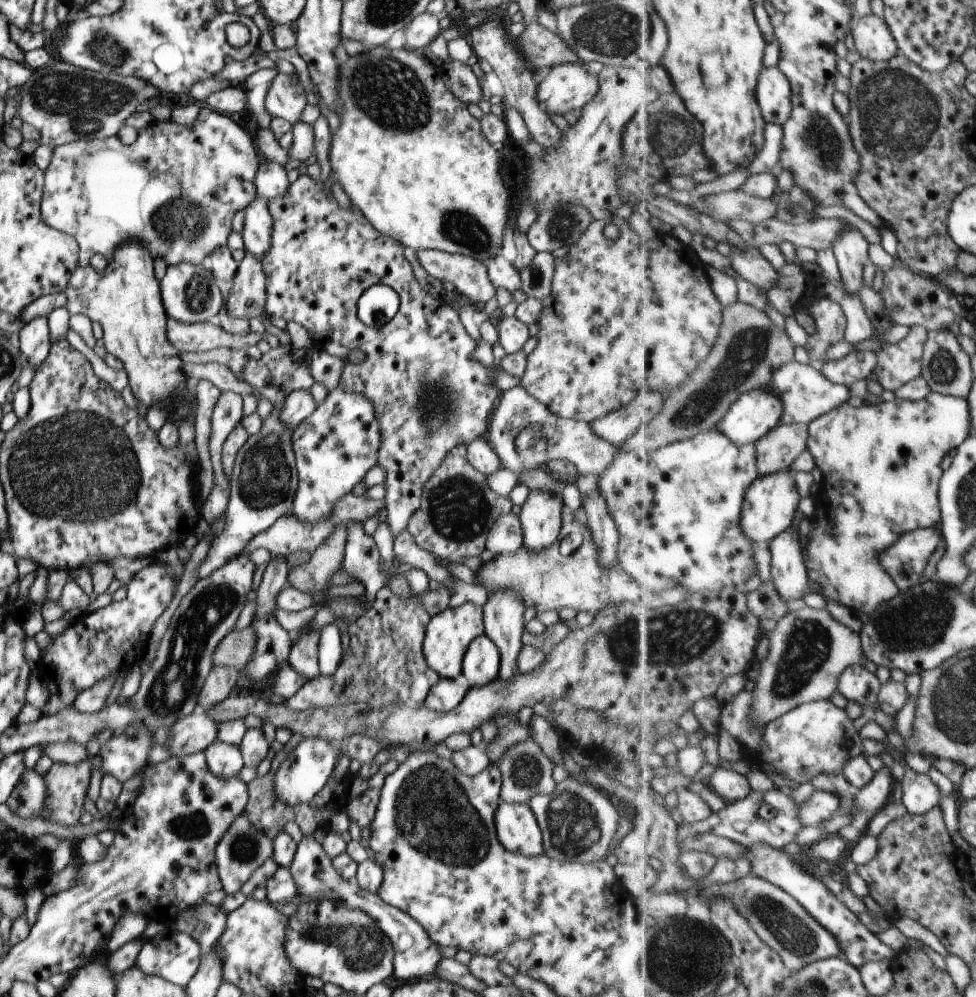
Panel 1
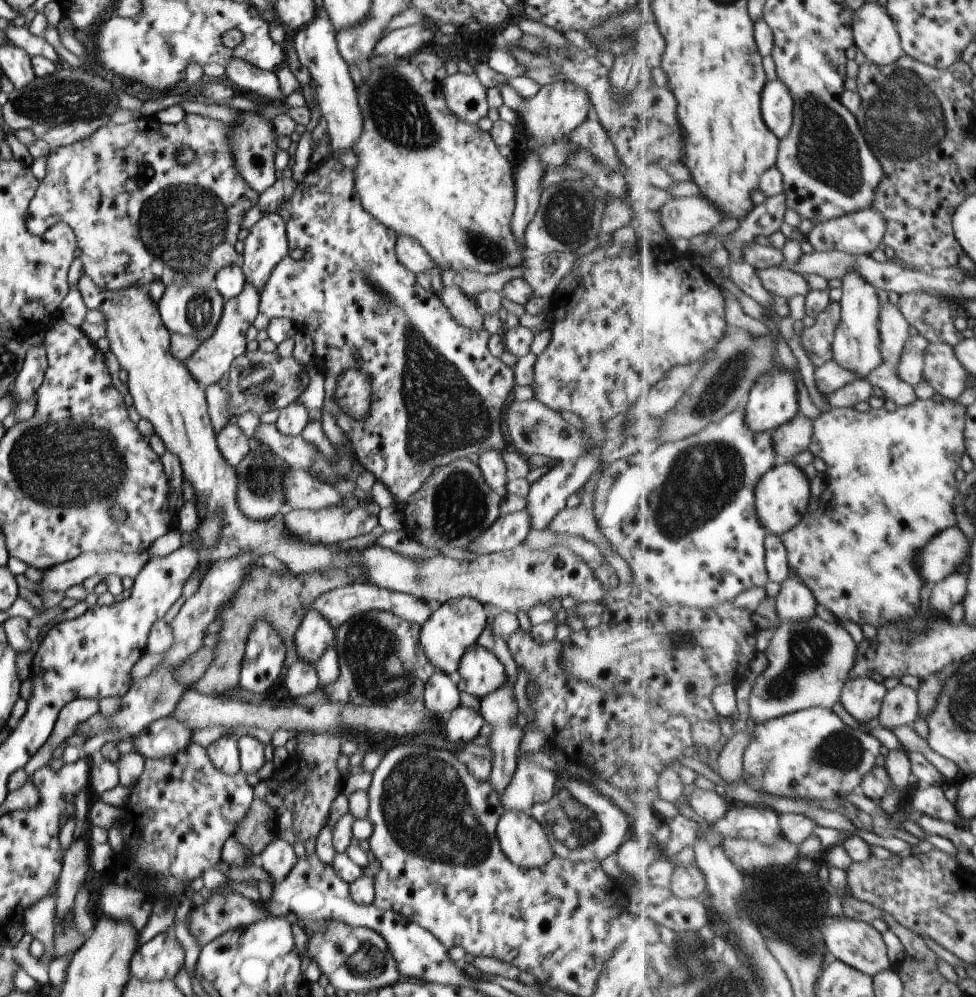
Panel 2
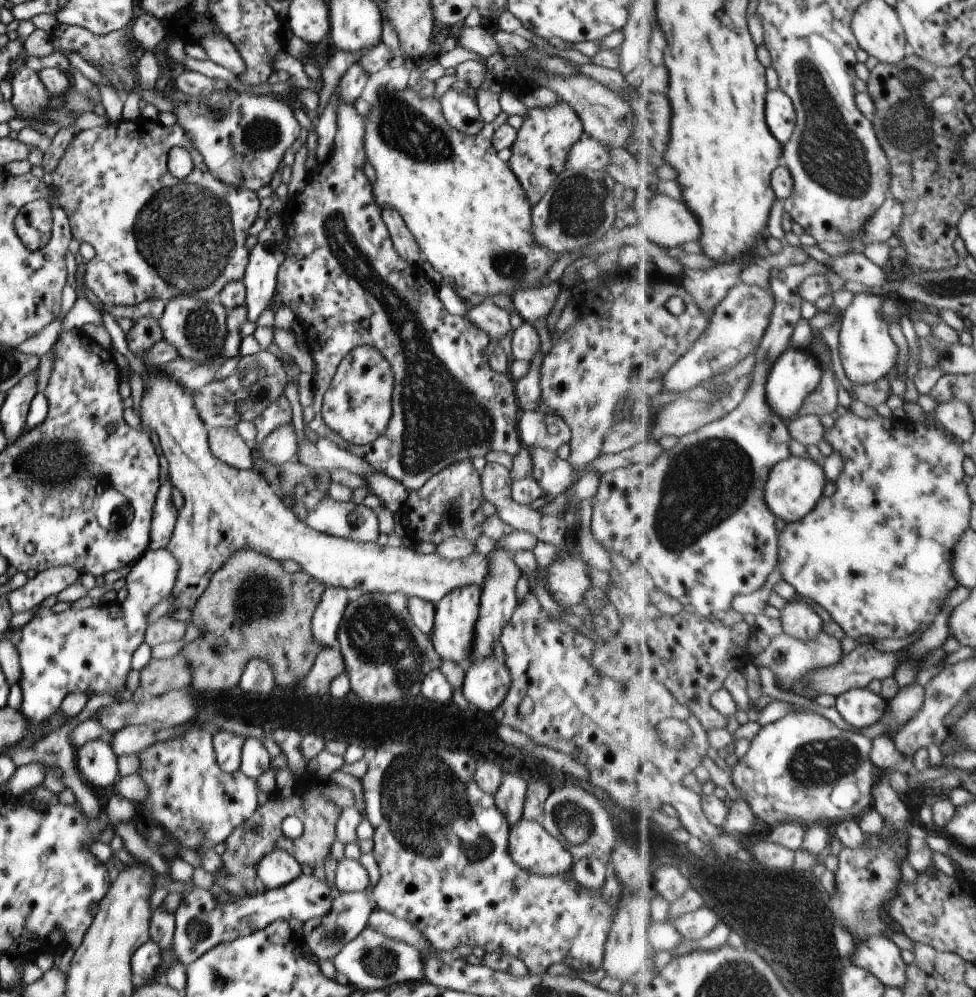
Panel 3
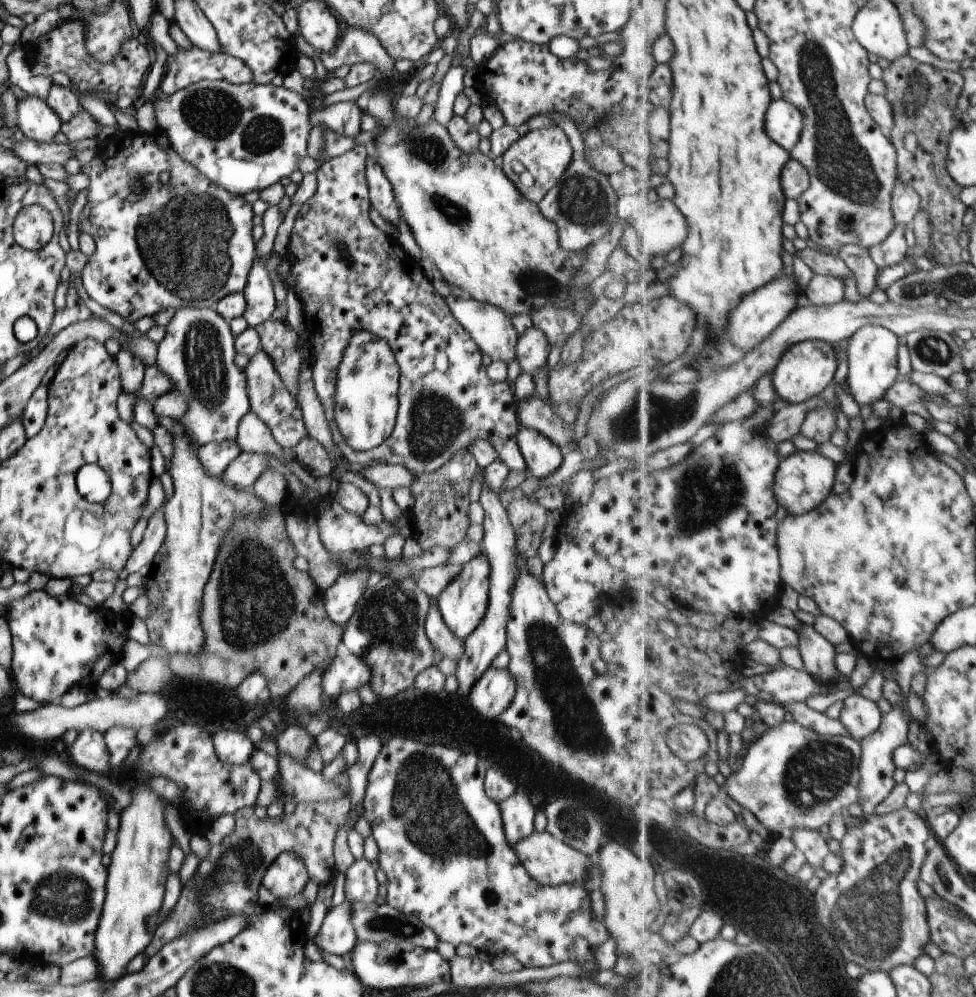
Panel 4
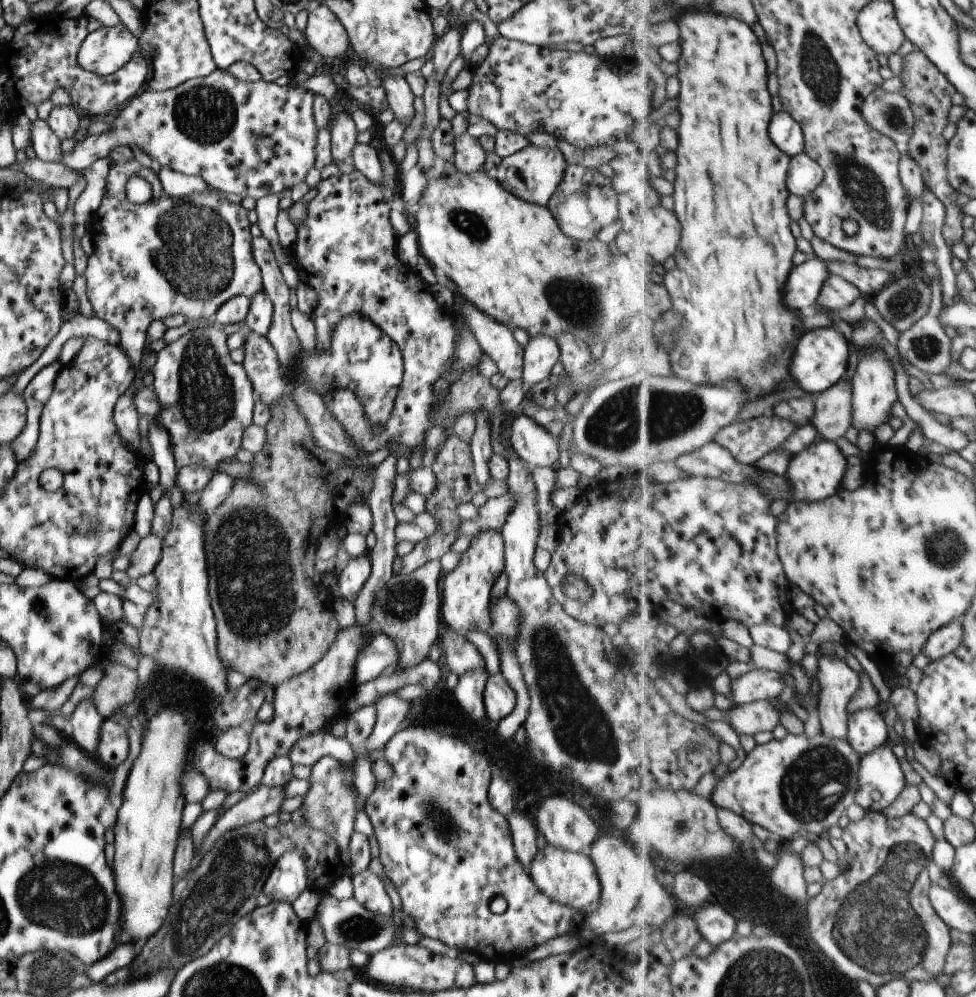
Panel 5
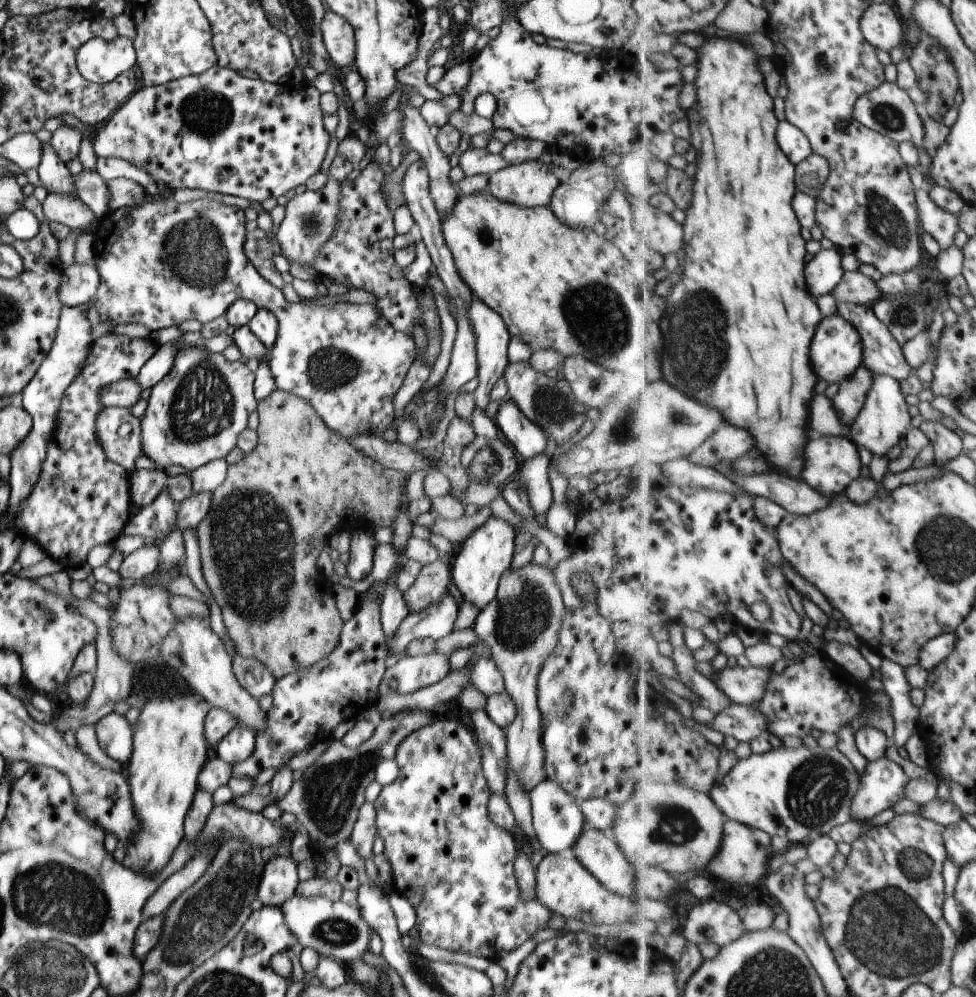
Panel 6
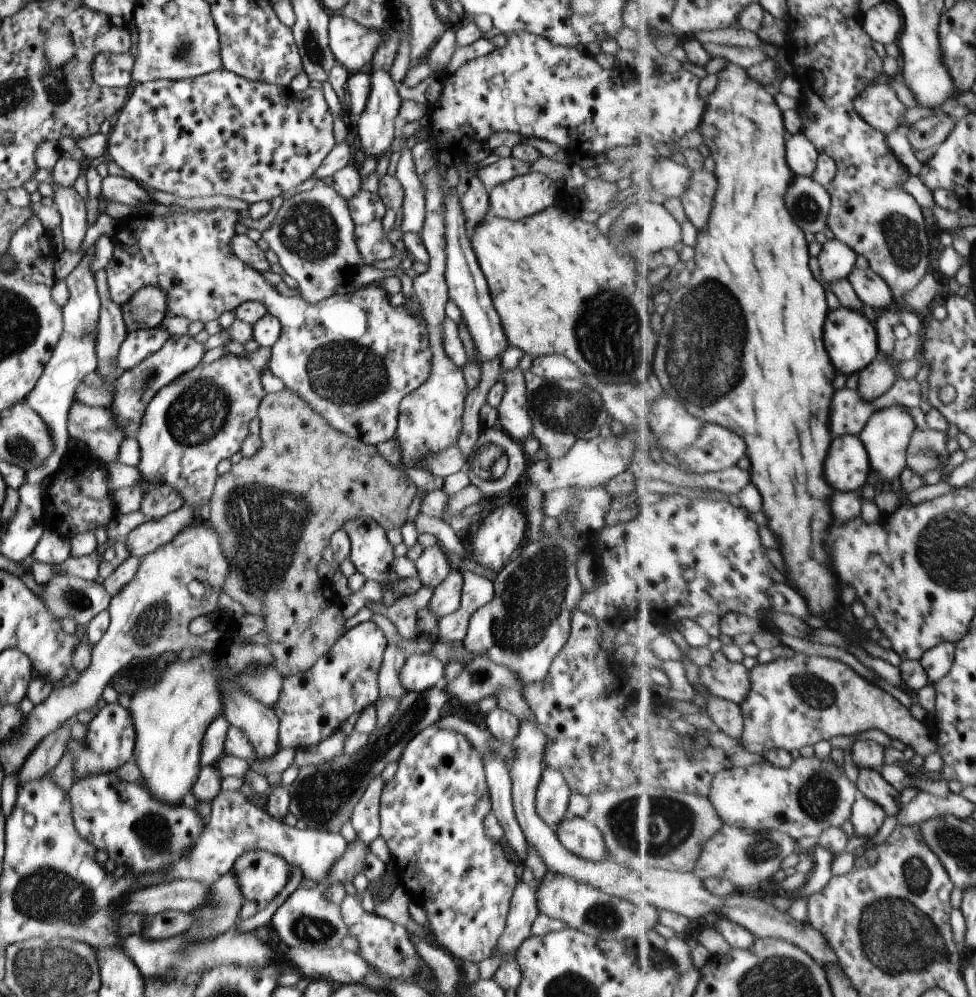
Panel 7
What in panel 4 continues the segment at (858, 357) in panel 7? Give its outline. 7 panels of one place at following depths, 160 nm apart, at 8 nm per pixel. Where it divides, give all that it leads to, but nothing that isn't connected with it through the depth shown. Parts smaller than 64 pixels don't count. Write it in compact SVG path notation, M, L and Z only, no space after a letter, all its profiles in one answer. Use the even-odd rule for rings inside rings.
M807 340L792 347L783 356L781 364L775 372L775 390L783 404L803 403L815 396L830 392L831 380L835 380L837 372L837 354L827 342Z

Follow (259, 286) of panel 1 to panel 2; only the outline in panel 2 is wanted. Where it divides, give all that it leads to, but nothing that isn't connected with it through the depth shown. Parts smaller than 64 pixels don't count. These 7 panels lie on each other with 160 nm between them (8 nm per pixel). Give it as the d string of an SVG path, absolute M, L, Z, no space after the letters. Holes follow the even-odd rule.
M245 281L243 290L235 298L224 302L220 319L213 334L199 344L188 359L182 361L187 372L190 372L193 380L202 388L219 382L220 378L227 374L233 359L245 352L245 331L251 326L253 318L258 312L259 299L259 293Z

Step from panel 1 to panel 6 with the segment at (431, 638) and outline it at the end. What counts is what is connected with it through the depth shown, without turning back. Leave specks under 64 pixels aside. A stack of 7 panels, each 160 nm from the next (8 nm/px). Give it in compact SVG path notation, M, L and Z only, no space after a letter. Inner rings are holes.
M491 515L455 547L450 579L462 598L477 607L478 612L495 598L499 577L510 566L515 536L516 532L511 525Z

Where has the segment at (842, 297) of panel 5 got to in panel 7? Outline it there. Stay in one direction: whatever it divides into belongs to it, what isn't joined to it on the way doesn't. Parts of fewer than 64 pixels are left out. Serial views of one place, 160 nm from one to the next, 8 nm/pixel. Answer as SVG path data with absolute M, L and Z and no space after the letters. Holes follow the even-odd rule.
M871 267L855 268L848 279L866 305L886 310L893 302L896 302L891 287Z

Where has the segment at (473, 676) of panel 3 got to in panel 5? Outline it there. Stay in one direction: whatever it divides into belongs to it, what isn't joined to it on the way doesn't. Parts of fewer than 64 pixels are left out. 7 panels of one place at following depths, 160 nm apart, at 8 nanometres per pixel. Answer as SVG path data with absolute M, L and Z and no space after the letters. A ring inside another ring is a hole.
M501 673L488 675L482 692L486 718L496 724L515 706L515 694Z

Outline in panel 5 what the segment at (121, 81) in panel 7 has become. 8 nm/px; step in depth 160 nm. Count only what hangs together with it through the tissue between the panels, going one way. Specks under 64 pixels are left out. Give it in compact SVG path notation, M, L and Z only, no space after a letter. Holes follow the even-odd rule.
M120 22L117 26L101 26L90 32L78 48L76 61L82 69L96 74L98 77L104 77L117 72L138 50L138 40Z

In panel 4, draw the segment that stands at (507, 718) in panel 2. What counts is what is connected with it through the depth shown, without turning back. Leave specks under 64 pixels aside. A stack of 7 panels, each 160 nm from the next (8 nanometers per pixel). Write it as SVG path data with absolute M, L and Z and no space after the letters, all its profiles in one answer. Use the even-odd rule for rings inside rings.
M515 792L509 798L501 800L498 808L505 840L511 848L534 832L533 816L536 809L532 808L527 795Z

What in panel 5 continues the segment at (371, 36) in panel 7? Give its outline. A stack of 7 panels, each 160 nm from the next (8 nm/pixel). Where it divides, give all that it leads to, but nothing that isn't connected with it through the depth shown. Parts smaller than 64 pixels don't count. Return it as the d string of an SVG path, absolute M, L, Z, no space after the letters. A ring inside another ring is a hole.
M316 2L307 13L307 20L304 29L304 38L306 43L320 54L323 61L329 58L341 58L347 50L348 36L343 25L337 20L337 17L322 3Z

